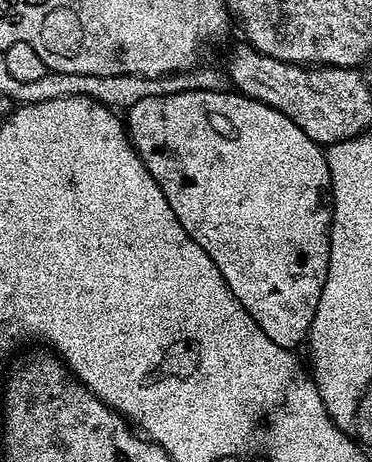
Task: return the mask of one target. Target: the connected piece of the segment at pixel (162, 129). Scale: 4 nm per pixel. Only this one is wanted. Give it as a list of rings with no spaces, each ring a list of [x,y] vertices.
[[[202,87],[175,95],[139,99],[139,103],[135,103],[127,110],[129,140],[133,142],[133,150],[143,159],[147,171],[151,171],[155,183],[159,183],[171,211],[175,211],[175,219],[183,223],[183,231],[187,231],[187,235],[191,235],[191,239],[195,239],[195,243],[199,243],[199,247],[203,247],[203,251],[211,255],[215,267],[219,267],[219,275],[227,279],[227,287],[231,287],[235,299],[239,299],[239,303],[243,303],[251,319],[259,323],[265,340],[279,343],[279,347],[284,349],[296,350],[297,344],[300,341],[302,344],[308,338],[309,328],[315,319],[315,311],[319,307],[319,295],[323,291],[323,283],[329,270],[329,228],[333,222],[331,171],[327,167],[325,149],[316,145],[303,131],[299,131],[299,127],[295,127],[295,123],[291,123],[287,115],[239,92],[228,92],[220,93],[217,89]]]

